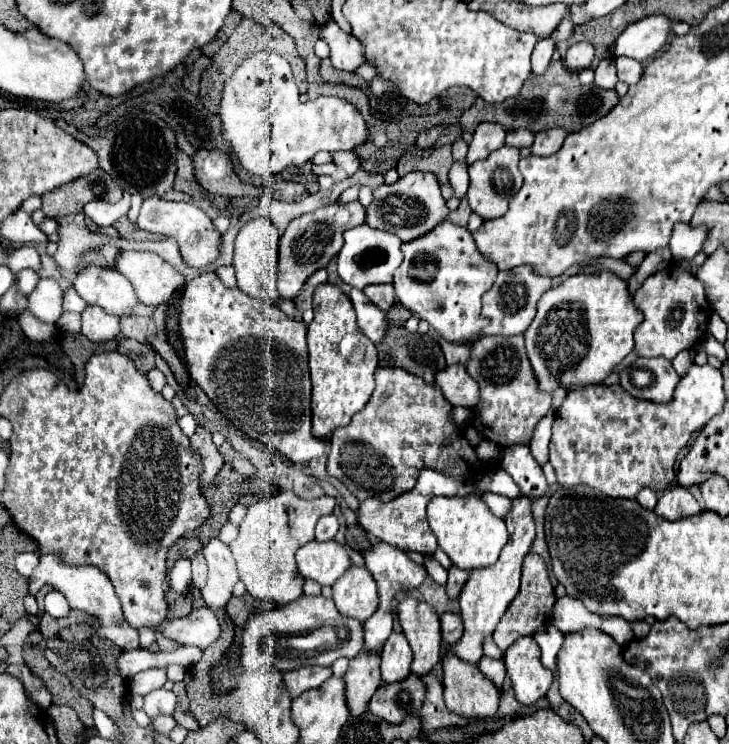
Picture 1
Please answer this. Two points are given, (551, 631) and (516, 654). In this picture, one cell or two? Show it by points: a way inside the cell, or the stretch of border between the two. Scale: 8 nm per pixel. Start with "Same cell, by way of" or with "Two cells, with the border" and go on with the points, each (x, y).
Two cells, with the border (534, 637), (536, 639), (537, 645), (541, 648), (542, 664), (546, 668), (552, 670), (553, 673), (555, 673)

